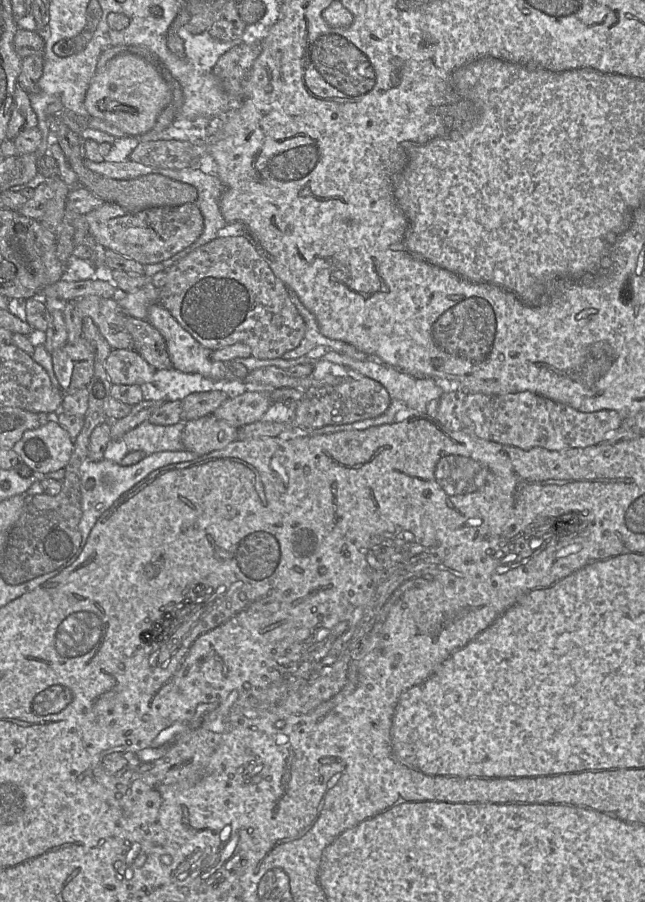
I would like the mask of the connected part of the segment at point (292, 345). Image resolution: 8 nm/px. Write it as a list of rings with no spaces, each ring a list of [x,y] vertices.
[[[231,236],[216,238],[209,243],[202,245],[172,265],[170,268],[165,269],[168,273],[167,283],[164,287],[160,288],[159,304],[166,308],[177,322],[188,332],[191,336],[198,341],[203,347],[211,350],[219,350],[235,343],[243,343],[251,348],[252,356],[258,359],[274,359],[281,358],[287,351],[293,350],[298,347],[305,337],[306,323],[304,318],[293,304],[289,290],[285,283],[278,278],[268,263],[258,253],[254,245],[244,236]]]

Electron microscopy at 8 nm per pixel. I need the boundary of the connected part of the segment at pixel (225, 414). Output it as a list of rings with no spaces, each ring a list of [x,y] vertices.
[[[245,392],[240,396],[228,398],[214,411],[213,416],[235,428],[240,428],[260,421],[272,403],[268,393]]]

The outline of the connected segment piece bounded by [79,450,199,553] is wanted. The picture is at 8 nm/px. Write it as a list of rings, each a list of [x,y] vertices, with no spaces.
[[[164,451],[147,455],[138,463],[130,466],[122,466],[107,459],[101,461],[87,460],[83,466],[81,477],[81,505],[82,517],[79,523],[79,530],[82,534],[82,541],[79,547],[80,553],[84,549],[88,537],[97,520],[126,492],[136,484],[144,480],[149,474],[157,469],[170,464],[195,460],[199,456],[193,452]]]

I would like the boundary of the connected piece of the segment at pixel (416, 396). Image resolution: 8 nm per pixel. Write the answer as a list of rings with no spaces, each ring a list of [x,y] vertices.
[[[329,351],[320,359],[314,359],[314,361],[310,361],[308,363],[314,366],[319,360],[327,360],[353,370],[354,372],[352,372],[352,376],[364,376],[379,382],[387,389],[391,399],[397,399],[398,401],[403,402],[409,410],[412,410],[417,414],[427,414],[429,404],[432,401],[439,400],[445,393],[439,386],[439,381],[436,381],[433,378],[414,377],[403,372],[402,370],[386,365],[376,359],[367,359],[361,361],[336,351]]]

